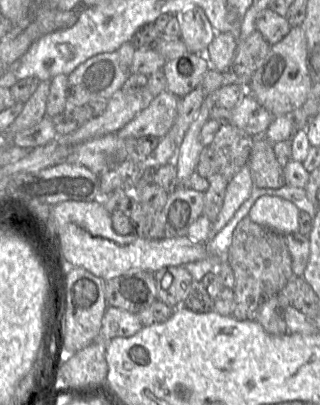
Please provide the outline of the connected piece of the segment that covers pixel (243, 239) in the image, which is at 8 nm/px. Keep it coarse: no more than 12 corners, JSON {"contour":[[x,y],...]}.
{"contour":[[237,224],[226,261],[239,321],[294,276],[285,235]]}

